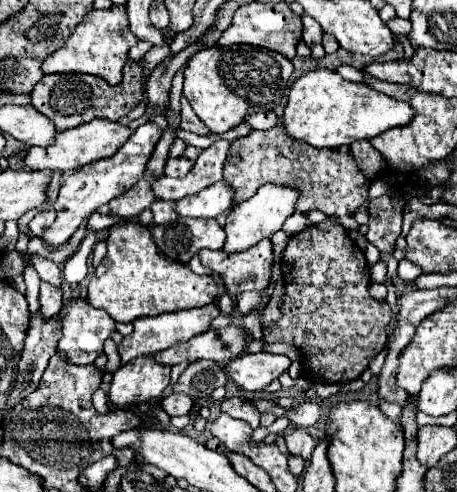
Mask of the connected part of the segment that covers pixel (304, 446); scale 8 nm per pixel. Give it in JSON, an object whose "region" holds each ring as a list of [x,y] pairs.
{"region":[[[294,428],[294,430],[286,430],[284,432],[286,438],[286,446],[290,450],[290,454],[298,454],[302,456],[306,462],[312,456],[312,450],[316,446],[316,440],[310,436],[310,432],[306,428]]]}

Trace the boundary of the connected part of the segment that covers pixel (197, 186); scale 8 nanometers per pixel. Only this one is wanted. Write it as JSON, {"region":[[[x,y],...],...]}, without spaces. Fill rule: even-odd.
{"region":[[[218,140],[214,142],[210,148],[202,150],[202,154],[198,156],[194,168],[190,170],[190,174],[186,178],[158,178],[152,184],[154,196],[156,198],[164,198],[164,196],[172,196],[172,198],[184,198],[188,194],[196,194],[200,190],[204,190],[206,186],[214,184],[216,180],[222,178],[222,168],[226,162],[226,152],[228,152],[230,142],[228,140]]]}

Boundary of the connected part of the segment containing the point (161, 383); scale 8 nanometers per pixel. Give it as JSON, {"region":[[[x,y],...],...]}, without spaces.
{"region":[[[138,356],[114,372],[110,382],[110,402],[118,408],[144,404],[150,398],[160,398],[168,384],[170,366],[158,364],[154,356]]]}

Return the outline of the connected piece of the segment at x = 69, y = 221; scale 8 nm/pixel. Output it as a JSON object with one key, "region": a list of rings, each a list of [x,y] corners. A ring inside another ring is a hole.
{"region":[[[140,126],[138,130],[134,130],[134,134],[128,138],[126,146],[122,146],[114,156],[106,158],[106,160],[98,160],[94,164],[88,164],[84,168],[78,168],[72,176],[68,176],[60,188],[60,194],[54,202],[54,210],[56,210],[56,220],[54,224],[42,234],[42,240],[46,246],[56,248],[64,242],[70,240],[70,236],[78,230],[78,226],[82,224],[82,220],[86,220],[94,210],[98,210],[102,204],[108,204],[112,198],[124,194],[126,190],[130,190],[144,174],[146,162],[152,156],[154,146],[158,144],[162,136],[162,128],[154,126],[154,128],[144,128]]]}

